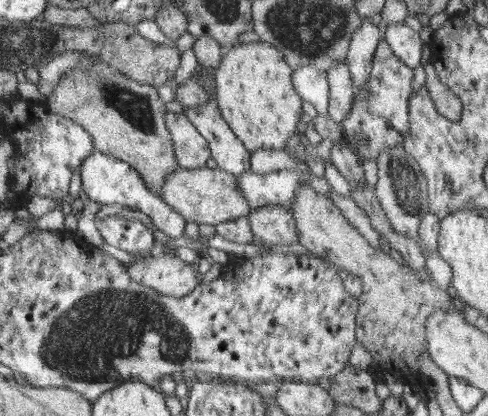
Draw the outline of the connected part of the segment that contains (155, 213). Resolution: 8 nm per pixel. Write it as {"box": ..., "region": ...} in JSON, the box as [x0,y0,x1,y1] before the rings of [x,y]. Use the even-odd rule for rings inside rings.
{"box":[80,151,186,239],"region":[[[95,151],[81,165],[80,175],[82,189],[92,202],[98,205],[121,205],[133,211],[140,211],[148,216],[164,235],[173,239],[185,235],[186,219],[177,210],[174,210],[174,207],[170,206],[162,196],[151,190],[142,178],[142,174],[128,162],[107,153]]]}

